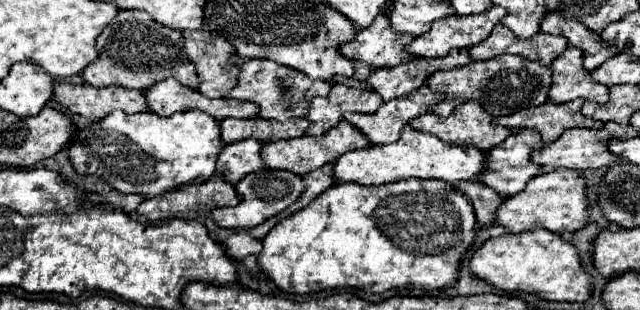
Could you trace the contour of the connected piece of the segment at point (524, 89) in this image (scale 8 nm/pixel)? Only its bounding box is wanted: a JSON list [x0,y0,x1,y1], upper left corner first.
[427,55,551,117]

